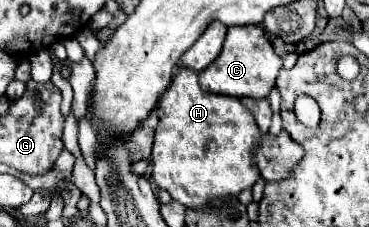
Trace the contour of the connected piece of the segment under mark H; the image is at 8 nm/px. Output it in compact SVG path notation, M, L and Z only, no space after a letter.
M177 67L171 87L159 99L155 143L151 153L153 181L185 207L199 209L213 197L239 195L259 179L253 151L261 139L249 109L229 95L213 95L201 89L199 73Z

